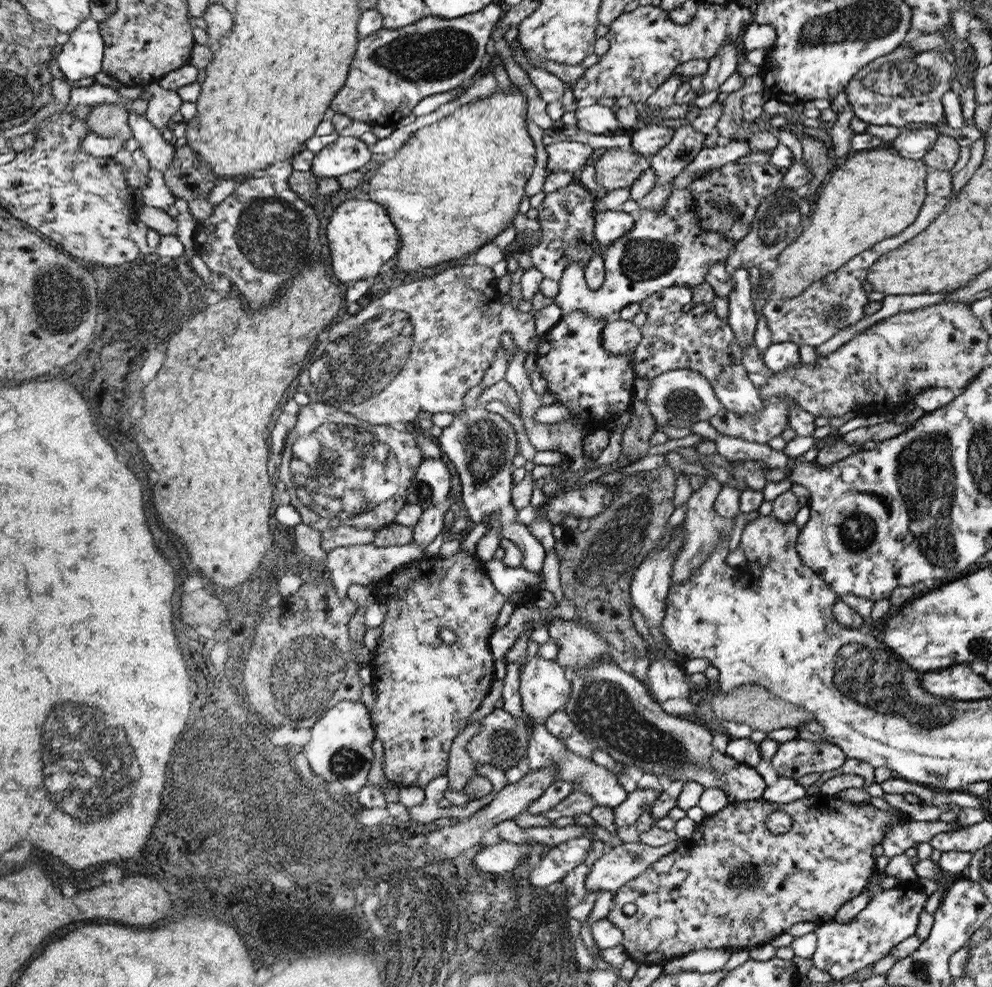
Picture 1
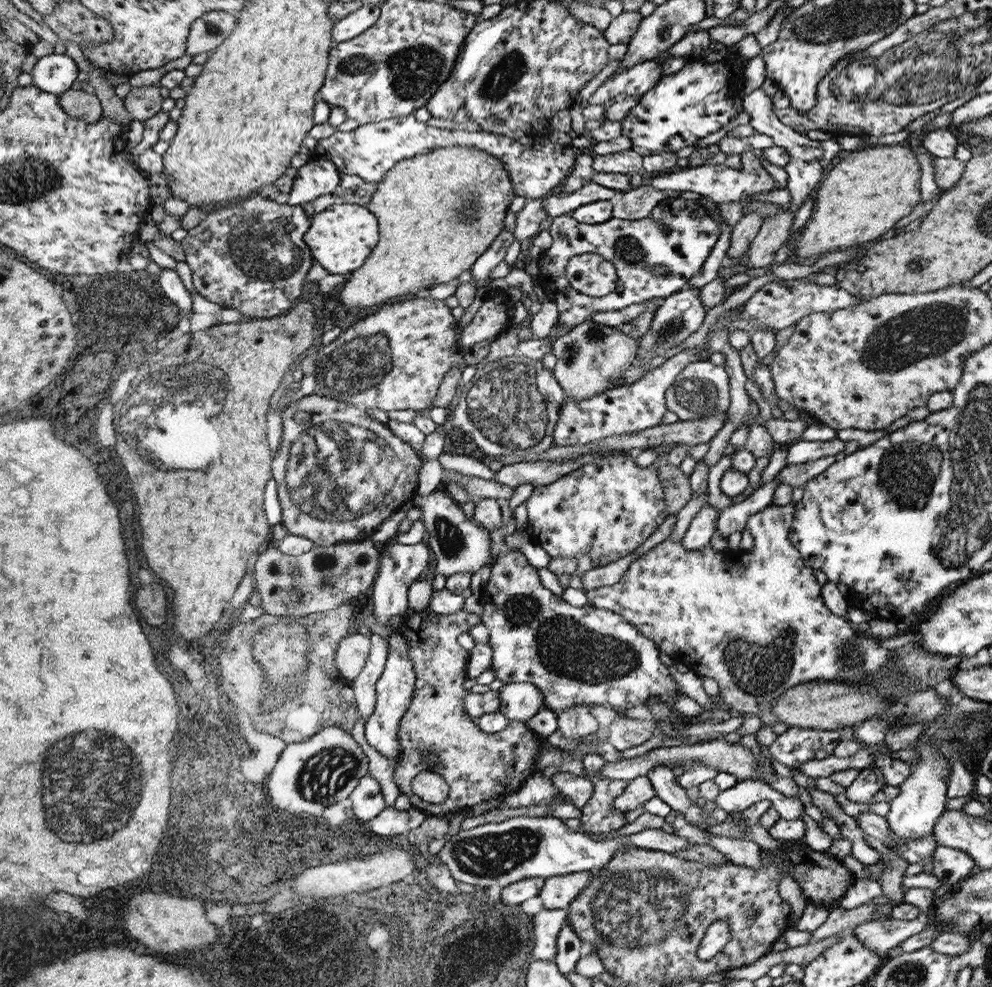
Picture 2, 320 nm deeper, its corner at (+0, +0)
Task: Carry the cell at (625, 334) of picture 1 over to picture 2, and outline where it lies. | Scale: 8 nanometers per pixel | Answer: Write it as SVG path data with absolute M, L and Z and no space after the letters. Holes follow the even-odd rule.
M592 320L574 327L551 343L557 361L553 368L554 378L566 394L566 402L582 401L607 392L636 358L638 340L626 336L616 327L598 324Z

